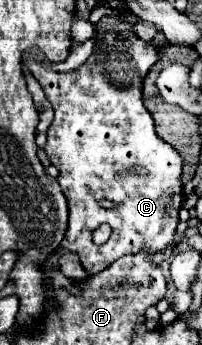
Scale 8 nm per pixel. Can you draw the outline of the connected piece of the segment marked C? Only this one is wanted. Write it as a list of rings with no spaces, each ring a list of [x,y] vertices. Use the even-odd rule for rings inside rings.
[[[119,16],[103,18],[97,28],[99,40],[93,54],[83,66],[73,72],[49,72],[43,68],[41,62],[29,60],[29,56],[43,56],[39,50],[29,50],[23,56],[23,62],[29,66],[35,80],[41,84],[45,98],[53,104],[55,110],[55,118],[47,130],[45,152],[49,162],[59,168],[57,182],[69,202],[69,228],[65,232],[61,248],[75,252],[81,260],[81,266],[89,274],[105,270],[117,258],[127,254],[137,254],[141,250],[149,250],[149,254],[163,252],[169,244],[173,244],[173,236],[179,224],[179,210],[183,206],[183,186],[179,178],[183,160],[173,146],[169,146],[155,134],[153,118],[141,100],[143,78],[147,76],[149,68],[159,60],[157,50],[153,44],[137,38],[131,24],[119,22]],[[101,198],[111,200],[115,208],[101,208]],[[103,222],[111,226],[113,234],[107,244],[93,246],[91,232]]]

